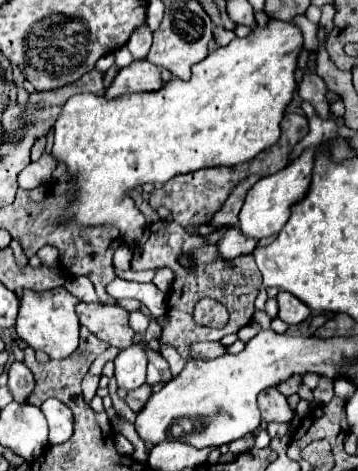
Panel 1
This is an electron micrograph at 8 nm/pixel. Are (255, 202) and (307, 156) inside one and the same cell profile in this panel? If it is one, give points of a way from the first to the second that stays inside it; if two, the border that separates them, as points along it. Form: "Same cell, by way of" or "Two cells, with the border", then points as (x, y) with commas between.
Same cell, by way of (263, 192), (277, 178)

